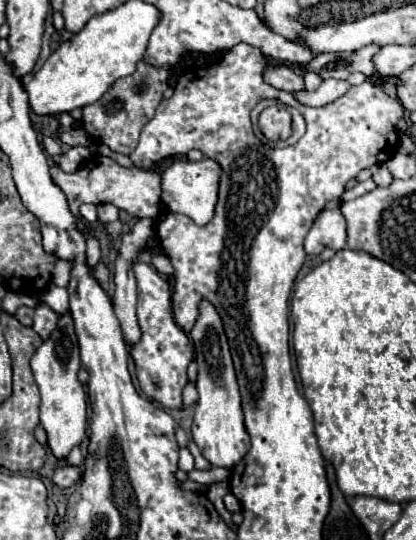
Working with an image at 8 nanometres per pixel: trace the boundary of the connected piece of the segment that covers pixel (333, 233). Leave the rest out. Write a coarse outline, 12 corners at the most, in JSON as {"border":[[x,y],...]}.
{"border":[[322,211],[304,239],[308,255],[346,247],[346,221]]}

